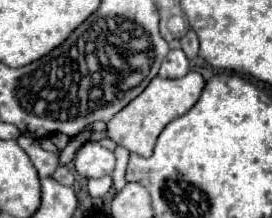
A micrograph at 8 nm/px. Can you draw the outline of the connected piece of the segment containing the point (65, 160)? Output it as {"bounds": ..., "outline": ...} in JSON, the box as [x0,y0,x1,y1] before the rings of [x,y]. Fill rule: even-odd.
{"bounds":[59,130,91,165],"outline":[[[86,130],[85,132],[81,132],[77,136],[75,136],[60,153],[59,155],[59,164],[67,165],[71,161],[73,161],[75,153],[77,150],[85,143],[91,136],[91,131]]]}

